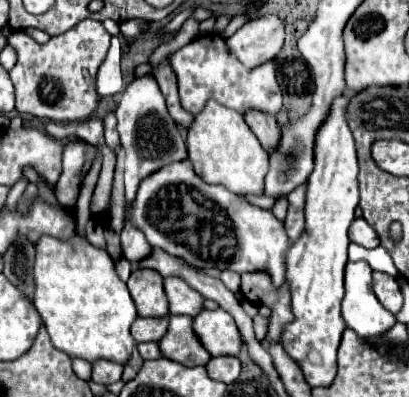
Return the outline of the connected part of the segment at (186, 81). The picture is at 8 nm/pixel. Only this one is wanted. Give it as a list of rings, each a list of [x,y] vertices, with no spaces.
[[[219,33],[197,35],[191,43],[169,55],[169,63],[177,75],[177,89],[181,107],[193,117],[205,107],[209,99],[223,103],[225,107],[235,109],[245,115],[249,111],[263,111],[267,115],[277,115],[283,109],[283,91],[277,81],[279,59],[273,57],[263,65],[253,67],[251,71],[229,51],[227,39]]]

